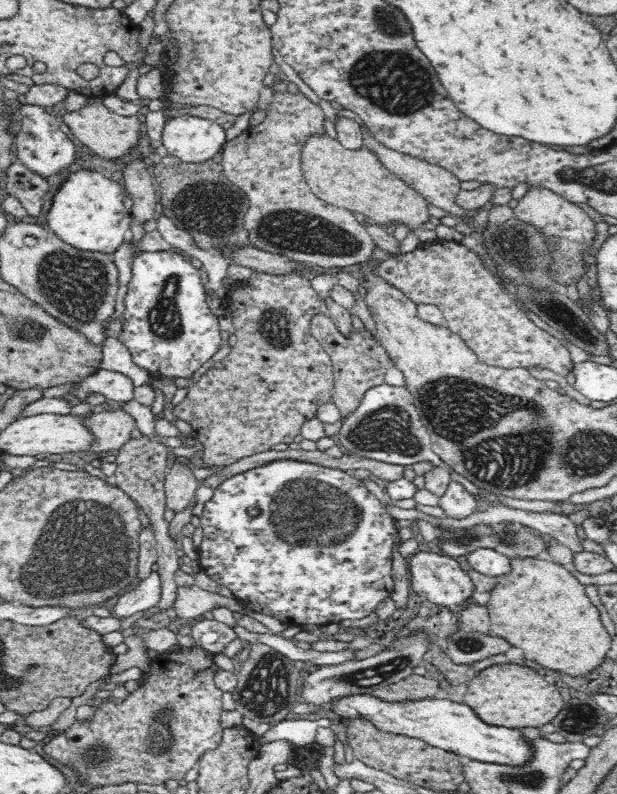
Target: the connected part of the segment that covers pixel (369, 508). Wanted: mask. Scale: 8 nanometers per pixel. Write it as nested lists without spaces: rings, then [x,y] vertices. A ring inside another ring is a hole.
[[[280,459],[269,462],[262,466],[236,474],[226,479],[223,484],[214,489],[212,498],[204,503],[200,524],[203,539],[197,548],[199,559],[196,566],[206,573],[214,582],[227,588],[227,593],[234,596],[245,608],[254,612],[274,616],[285,624],[286,627],[293,625],[318,624],[326,625],[330,622],[341,620],[360,620],[376,610],[376,606],[388,598],[394,592],[392,581],[392,554],[394,546],[401,543],[399,529],[394,525],[394,518],[386,511],[386,507],[378,501],[378,498],[360,480],[348,476],[345,471],[332,467],[325,467],[310,462],[293,459]],[[257,506],[259,513],[254,517],[250,515],[250,508]]]

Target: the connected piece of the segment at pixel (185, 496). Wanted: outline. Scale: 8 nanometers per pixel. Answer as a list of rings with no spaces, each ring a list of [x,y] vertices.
[[[171,461],[165,477],[165,503],[167,508],[176,512],[182,512],[195,501],[194,492],[200,486],[193,471],[183,463]]]

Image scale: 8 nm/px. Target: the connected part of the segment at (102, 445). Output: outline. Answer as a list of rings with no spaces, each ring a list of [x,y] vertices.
[[[120,411],[90,412],[84,416],[83,424],[95,438],[89,451],[91,456],[102,455],[108,450],[119,450],[130,440],[130,433],[137,426],[132,415]]]

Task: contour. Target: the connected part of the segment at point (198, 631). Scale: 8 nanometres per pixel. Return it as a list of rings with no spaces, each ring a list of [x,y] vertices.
[[[216,619],[194,621],[191,636],[195,642],[210,654],[222,652],[229,642],[236,638],[236,631]]]

